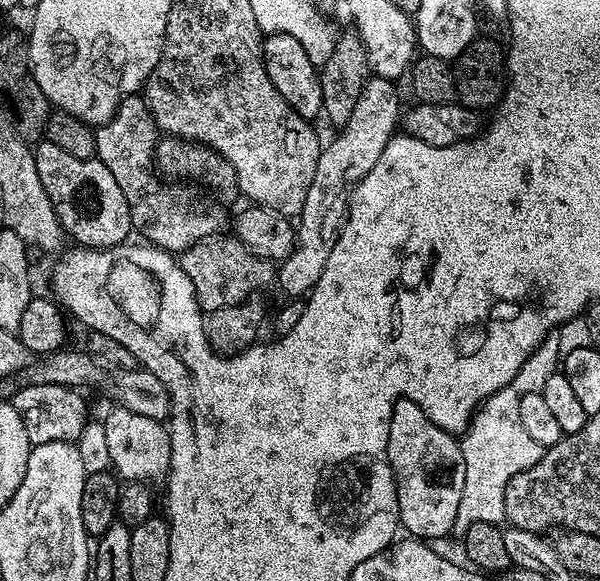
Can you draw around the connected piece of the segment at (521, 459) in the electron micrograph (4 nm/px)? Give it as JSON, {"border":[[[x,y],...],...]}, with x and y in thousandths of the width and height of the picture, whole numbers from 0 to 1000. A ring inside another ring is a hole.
{"border":[[[913,578],[890,602],[890,611],[853,647],[853,654],[837,671],[830,671],[820,683],[810,687],[795,706],[790,707],[790,718],[783,723],[783,731],[777,735],[767,754],[770,783],[773,785],[773,847],[767,854],[767,878],[760,881],[760,902],[757,912],[775,916],[793,902],[835,900],[843,888],[840,874],[840,847],[847,826],[893,799],[900,792],[905,778],[905,768],[893,764],[893,757],[883,761],[887,750],[873,744],[873,730],[867,730],[867,688],[873,678],[895,678],[907,668],[907,654],[913,647],[927,642],[933,630],[933,602],[930,609],[930,589],[923,578]]]}

